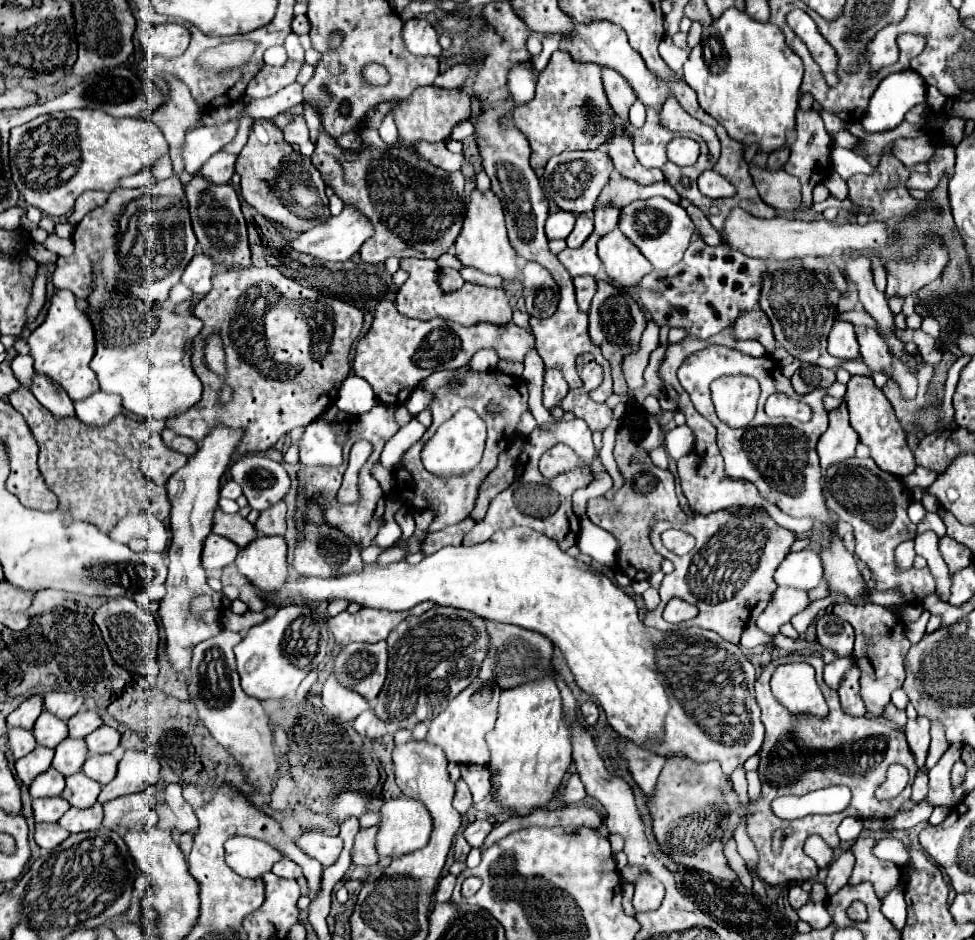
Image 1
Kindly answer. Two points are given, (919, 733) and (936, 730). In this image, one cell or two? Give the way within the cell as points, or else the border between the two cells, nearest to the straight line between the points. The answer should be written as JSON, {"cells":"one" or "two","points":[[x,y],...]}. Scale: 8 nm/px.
{"cells":"two","points":[[928,771],[926,767],[926,759],[930,748],[930,727],[932,726],[933,722]]}

